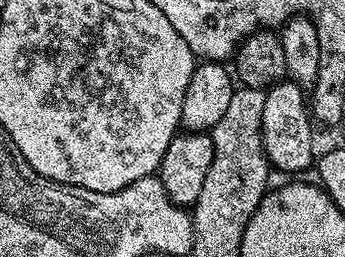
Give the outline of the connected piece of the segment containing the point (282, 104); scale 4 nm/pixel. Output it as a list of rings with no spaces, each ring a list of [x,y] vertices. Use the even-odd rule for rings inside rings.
[[[288,78],[275,84],[265,91],[265,111],[261,113],[261,132],[263,134],[263,153],[267,156],[267,163],[272,169],[279,172],[303,172],[307,167],[312,167],[316,159],[315,132],[311,129],[313,116],[309,111],[309,100],[304,89],[300,88],[294,80]]]

